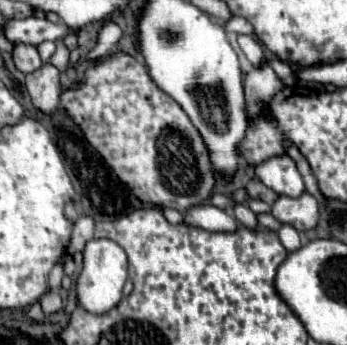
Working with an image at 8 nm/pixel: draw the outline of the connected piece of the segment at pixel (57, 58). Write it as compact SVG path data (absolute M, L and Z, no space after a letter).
M58 40L56 42L56 52L52 54L52 58L48 60L52 66L56 66L58 70L66 70L68 68L68 54L70 54L70 50L62 44L62 40Z

